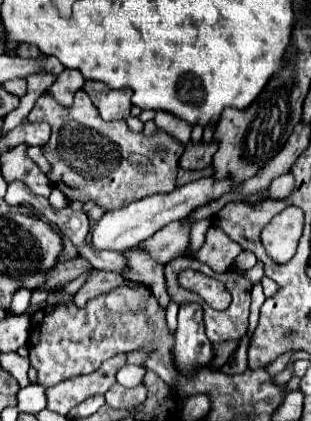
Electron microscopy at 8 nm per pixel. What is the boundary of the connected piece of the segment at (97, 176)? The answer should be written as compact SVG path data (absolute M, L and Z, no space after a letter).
M82 89L76 93L70 107L58 105L44 93L30 111L28 121L46 121L52 125L52 137L42 147L42 153L52 165L50 181L68 201L94 199L102 209L112 211L142 197L176 189L178 157L182 155L184 145L162 129L146 137L144 133L130 131L126 121L104 121Z

